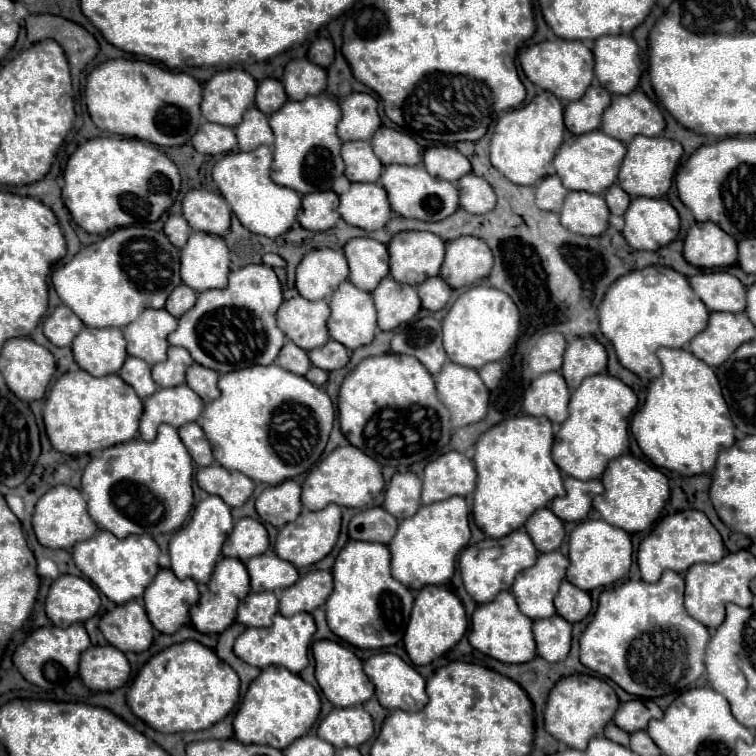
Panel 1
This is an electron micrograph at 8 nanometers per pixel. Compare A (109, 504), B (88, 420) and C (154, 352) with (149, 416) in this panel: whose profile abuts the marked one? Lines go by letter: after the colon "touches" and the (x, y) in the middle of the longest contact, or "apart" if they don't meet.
A: touches (156, 432)
B: touches (140, 417)
C: apart

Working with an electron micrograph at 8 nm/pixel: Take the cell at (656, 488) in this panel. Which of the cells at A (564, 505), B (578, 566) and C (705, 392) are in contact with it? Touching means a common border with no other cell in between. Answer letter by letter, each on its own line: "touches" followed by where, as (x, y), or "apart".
A: touches (597, 494)
B: touches (614, 525)
C: touches (654, 465)

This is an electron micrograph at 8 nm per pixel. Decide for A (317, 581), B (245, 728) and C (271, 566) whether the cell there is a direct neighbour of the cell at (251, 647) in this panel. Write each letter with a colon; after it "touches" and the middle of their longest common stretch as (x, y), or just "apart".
A: touches (294, 613)
B: touches (282, 666)
C: apart

